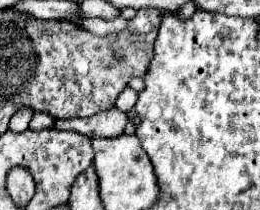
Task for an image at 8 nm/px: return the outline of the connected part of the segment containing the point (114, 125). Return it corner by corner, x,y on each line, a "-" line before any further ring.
107,110
101,114
93,114
89,118
71,118
71,120
55,120
57,130
73,130
87,138
113,138
121,136
127,124
127,114
121,110

